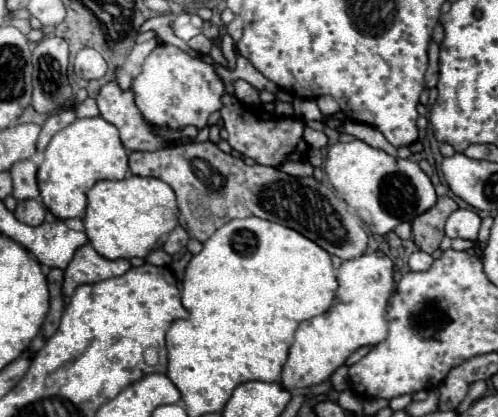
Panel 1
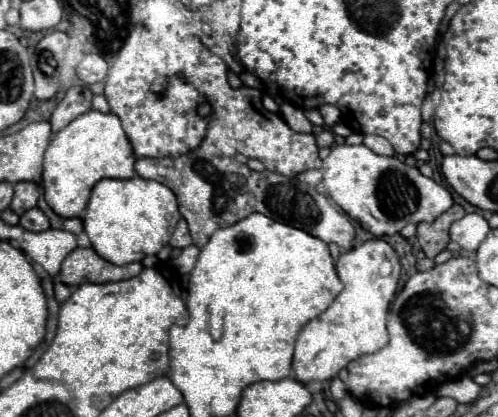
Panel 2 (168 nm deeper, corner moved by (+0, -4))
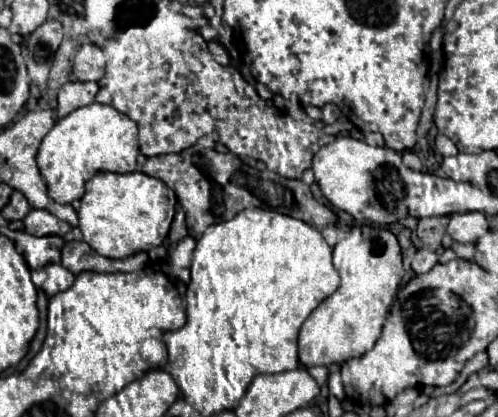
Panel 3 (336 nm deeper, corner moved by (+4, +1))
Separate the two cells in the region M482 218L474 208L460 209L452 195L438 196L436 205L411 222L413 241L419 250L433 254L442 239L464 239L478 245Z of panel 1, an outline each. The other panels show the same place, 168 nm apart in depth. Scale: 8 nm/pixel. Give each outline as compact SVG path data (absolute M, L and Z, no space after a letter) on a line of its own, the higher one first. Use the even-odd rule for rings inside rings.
M452 195L438 196L436 205L425 211L411 222L413 241L419 250L433 254L438 248L442 239L446 241L445 224L451 213L459 209L456 199Z
M474 208L457 209L455 213L450 214L446 221L446 239L450 241L459 237L466 241L474 241L478 245L478 231L480 231L482 220Z

